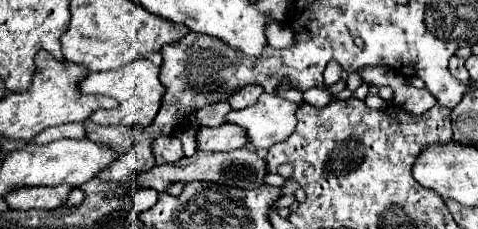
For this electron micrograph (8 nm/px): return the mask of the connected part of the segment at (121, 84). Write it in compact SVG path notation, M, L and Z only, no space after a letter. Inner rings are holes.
M138 59L122 69L116 69L116 71L104 71L104 73L88 73L80 83L78 83L78 89L86 95L90 93L96 93L96 95L108 95L108 97L114 97L120 105L116 109L110 109L110 111L96 111L90 115L90 121L98 123L98 125L126 125L126 127L148 127L158 109L160 109L160 101L164 97L164 87L162 83L158 81L158 73L160 69L148 61L148 59Z

